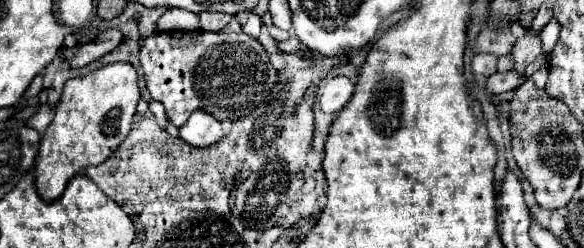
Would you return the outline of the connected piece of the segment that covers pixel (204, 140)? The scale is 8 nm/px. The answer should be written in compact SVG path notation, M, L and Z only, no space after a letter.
M192 112L184 128L180 128L180 138L194 148L206 148L220 142L224 138L224 130L214 116L208 116L206 112Z

